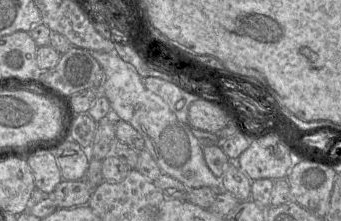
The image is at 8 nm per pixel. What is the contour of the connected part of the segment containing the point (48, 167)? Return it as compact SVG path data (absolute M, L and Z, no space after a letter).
M39 151L28 158L27 163L33 173L35 187L46 195L63 180L53 152Z

